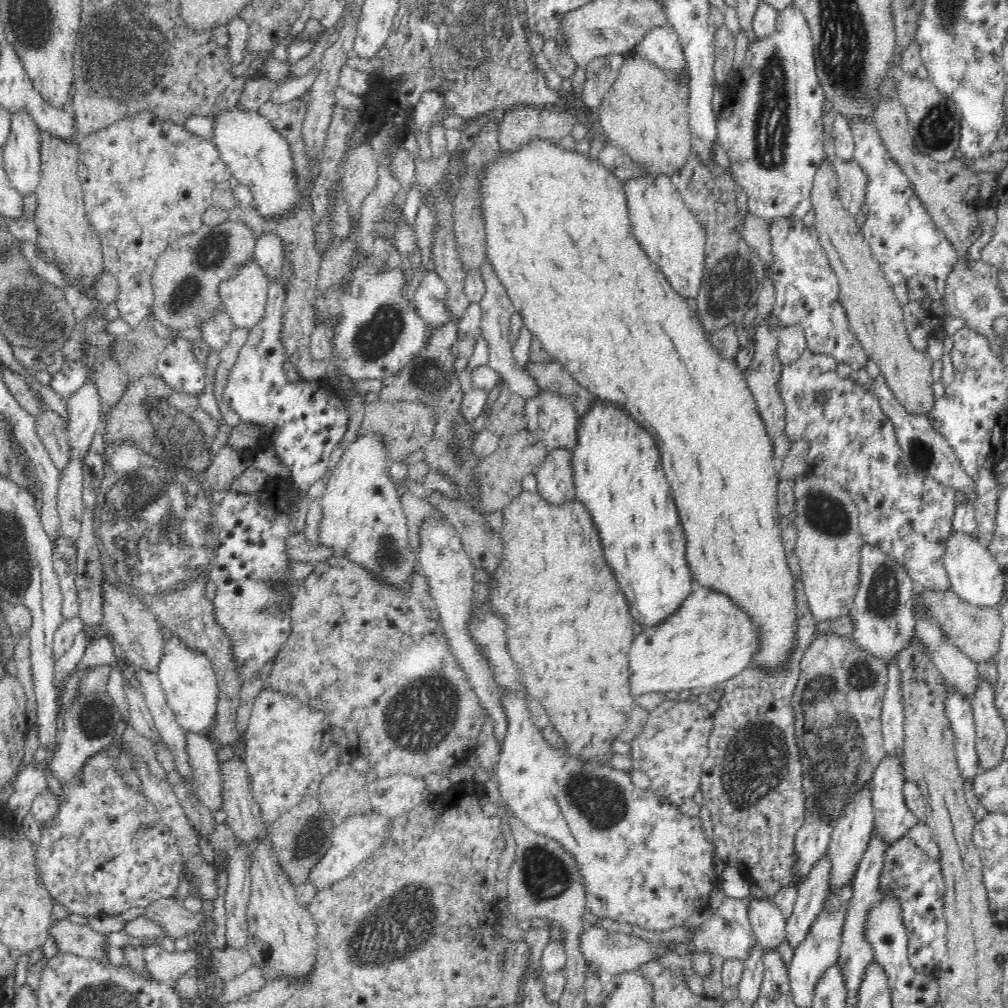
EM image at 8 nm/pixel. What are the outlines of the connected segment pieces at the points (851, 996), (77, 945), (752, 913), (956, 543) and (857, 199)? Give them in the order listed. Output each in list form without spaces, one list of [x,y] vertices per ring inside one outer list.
[[[876,833],[871,834],[866,852],[864,852],[862,860],[859,862],[856,876],[852,883],[852,898],[848,904],[848,912],[842,926],[841,944],[839,948],[838,967],[842,971],[844,983],[846,983],[846,1004],[857,1006],[857,992],[862,977],[865,975],[866,969],[869,967],[870,961],[874,961],[874,953],[870,943],[866,940],[865,924],[871,906],[881,898],[879,890],[879,879],[884,866],[884,858],[886,858],[886,846],[888,843],[884,839],[880,839]]]
[[[63,918],[58,924],[49,927],[48,934],[57,943],[58,953],[74,953],[110,966],[104,951],[106,935],[94,931],[88,924],[80,925]]]
[[[765,896],[760,899],[752,899],[747,903],[747,909],[747,917],[757,942],[762,945],[764,952],[777,950],[784,940],[786,926],[786,919],[780,908]]]
[[[952,529],[945,542],[943,565],[950,579],[951,590],[966,603],[974,606],[997,607],[1007,597],[1005,594],[1005,580],[1007,578],[1003,567],[996,563],[976,534],[970,535]]]
[[[851,160],[850,162],[834,162],[834,170],[838,180],[838,197],[842,207],[854,217],[865,202],[868,188],[868,174],[863,168]]]

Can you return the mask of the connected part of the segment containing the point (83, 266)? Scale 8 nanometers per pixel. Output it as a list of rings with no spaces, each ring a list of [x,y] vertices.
[[[40,131],[41,179],[36,190],[37,208],[34,221],[39,228],[36,254],[46,263],[53,264],[64,276],[68,284],[74,286],[89,298],[93,296],[93,282],[105,270],[101,242],[92,230],[84,208],[84,194],[79,180],[79,140],[69,142],[53,134]]]

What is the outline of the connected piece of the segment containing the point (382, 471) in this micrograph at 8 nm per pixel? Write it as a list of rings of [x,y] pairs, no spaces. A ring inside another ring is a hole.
[[[370,432],[370,436],[346,444],[344,450],[320,498],[319,544],[333,548],[336,556],[348,555],[348,560],[371,570],[385,584],[406,587],[412,572],[419,569],[419,558],[408,547],[406,536],[411,533],[398,492],[390,480],[391,462],[384,445]]]

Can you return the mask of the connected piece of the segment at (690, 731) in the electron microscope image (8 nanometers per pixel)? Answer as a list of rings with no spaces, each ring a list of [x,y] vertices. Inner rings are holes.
[[[665,698],[657,708],[649,711],[647,723],[636,740],[630,742],[631,769],[641,770],[651,780],[650,789],[654,794],[663,796],[674,805],[681,805],[684,800],[692,799],[700,789],[702,765],[709,753],[709,739],[713,728],[713,714],[697,701],[688,699]],[[696,712],[696,716],[688,714]]]

